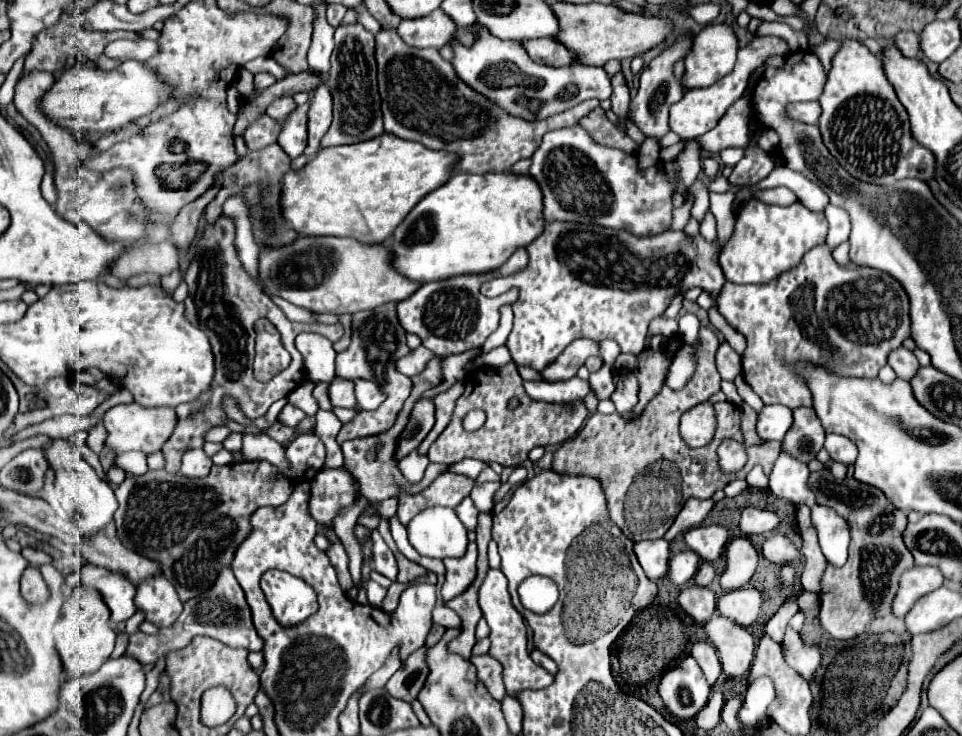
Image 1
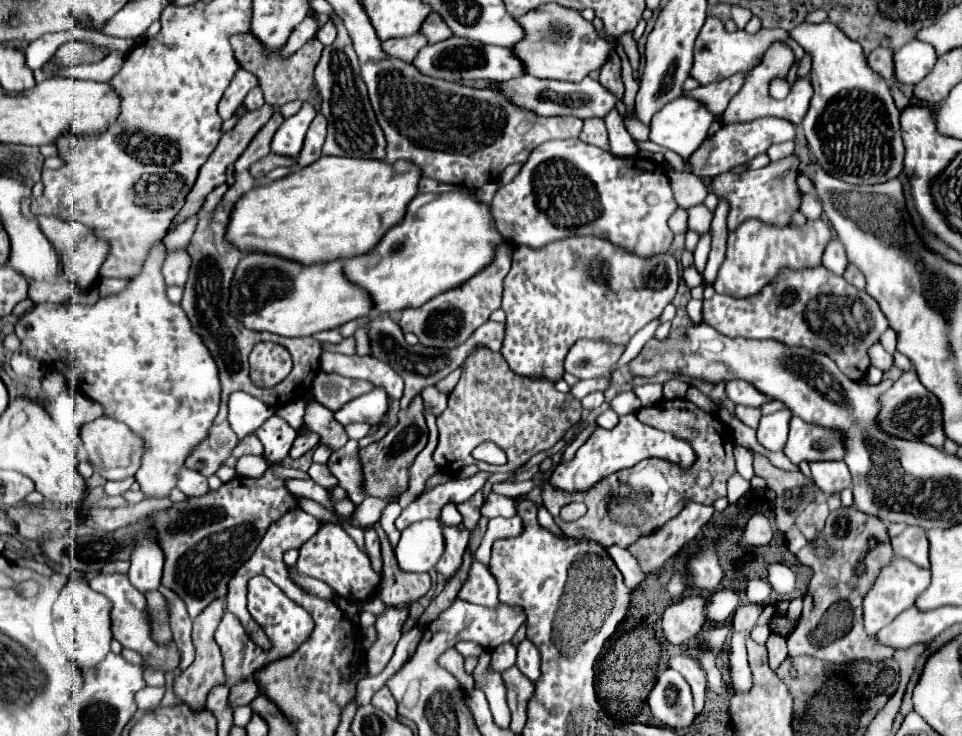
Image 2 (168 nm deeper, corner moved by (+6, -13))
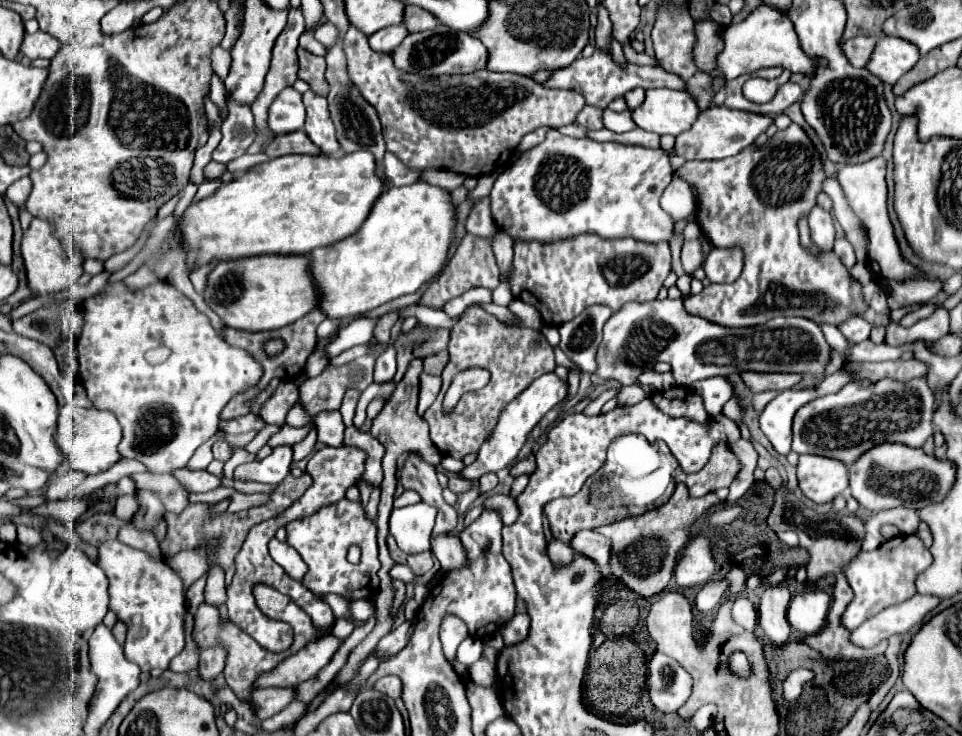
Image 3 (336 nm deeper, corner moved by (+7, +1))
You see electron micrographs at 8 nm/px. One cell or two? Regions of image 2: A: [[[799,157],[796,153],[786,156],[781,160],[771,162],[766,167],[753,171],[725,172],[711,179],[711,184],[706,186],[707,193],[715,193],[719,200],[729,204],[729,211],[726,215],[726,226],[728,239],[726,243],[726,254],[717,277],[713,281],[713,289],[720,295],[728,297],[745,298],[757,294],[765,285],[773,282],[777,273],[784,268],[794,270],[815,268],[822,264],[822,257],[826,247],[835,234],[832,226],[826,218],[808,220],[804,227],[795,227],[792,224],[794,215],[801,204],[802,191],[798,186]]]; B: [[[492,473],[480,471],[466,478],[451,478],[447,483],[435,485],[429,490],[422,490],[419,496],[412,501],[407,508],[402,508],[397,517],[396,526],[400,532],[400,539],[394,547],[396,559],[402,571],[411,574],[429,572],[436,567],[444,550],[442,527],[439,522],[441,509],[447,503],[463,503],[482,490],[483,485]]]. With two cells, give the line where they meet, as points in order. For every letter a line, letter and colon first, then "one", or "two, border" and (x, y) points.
A: two, border (792, 224), (781, 227), (767, 224), (757, 218), (748, 218), (728, 232)
B: two, border (438, 520), (433, 518), (416, 520), (400, 532)

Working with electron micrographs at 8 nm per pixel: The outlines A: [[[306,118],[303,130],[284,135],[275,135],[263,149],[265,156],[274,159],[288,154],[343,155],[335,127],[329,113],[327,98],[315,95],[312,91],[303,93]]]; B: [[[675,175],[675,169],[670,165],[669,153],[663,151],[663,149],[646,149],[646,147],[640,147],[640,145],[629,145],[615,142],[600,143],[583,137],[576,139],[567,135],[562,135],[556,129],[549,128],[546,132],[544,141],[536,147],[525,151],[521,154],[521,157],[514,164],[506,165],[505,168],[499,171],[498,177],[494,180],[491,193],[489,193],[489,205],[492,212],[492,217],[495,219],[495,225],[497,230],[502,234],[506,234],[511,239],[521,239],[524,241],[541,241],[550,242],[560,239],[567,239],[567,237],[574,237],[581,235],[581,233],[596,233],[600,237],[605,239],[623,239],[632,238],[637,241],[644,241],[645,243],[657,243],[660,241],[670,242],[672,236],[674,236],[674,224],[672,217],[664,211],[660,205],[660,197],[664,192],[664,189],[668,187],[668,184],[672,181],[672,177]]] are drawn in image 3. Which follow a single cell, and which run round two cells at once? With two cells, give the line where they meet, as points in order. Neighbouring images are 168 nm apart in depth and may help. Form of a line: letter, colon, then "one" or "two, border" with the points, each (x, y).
A: two, border (303, 129), (307, 138), (321, 153)
B: one

